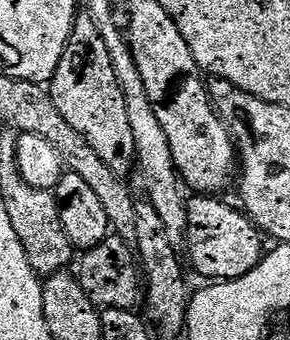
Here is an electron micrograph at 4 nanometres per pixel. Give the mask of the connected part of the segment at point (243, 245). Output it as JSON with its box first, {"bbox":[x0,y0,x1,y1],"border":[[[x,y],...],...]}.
{"bbox":[186,195,266,282],"border":[[[196,195],[186,206],[186,252],[193,269],[206,281],[224,282],[244,276],[260,264],[266,251],[261,230],[247,214],[220,201],[211,196]]]}

